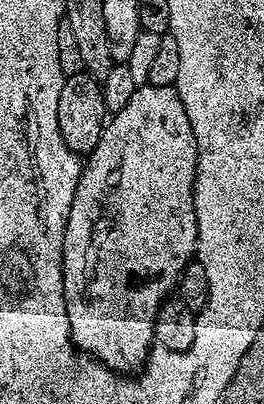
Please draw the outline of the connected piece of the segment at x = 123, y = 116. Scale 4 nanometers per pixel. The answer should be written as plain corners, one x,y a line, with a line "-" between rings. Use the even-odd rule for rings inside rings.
143,84
135,87
132,98
124,107
117,109
105,121
100,140
96,148
85,157
82,173
76,186
76,194
72,194
72,206
68,214
68,222
64,230
64,246
62,247
62,281
64,282
64,298
66,313
70,323
70,336
74,347
101,360
106,367
119,374
134,374
145,365
150,357
154,339
154,323
157,312
168,297
177,289
178,280
196,256
198,246
198,227
194,213
194,175
198,165
198,147
196,138
190,129
188,114
184,110
184,102
180,102
178,89
173,86
152,86

